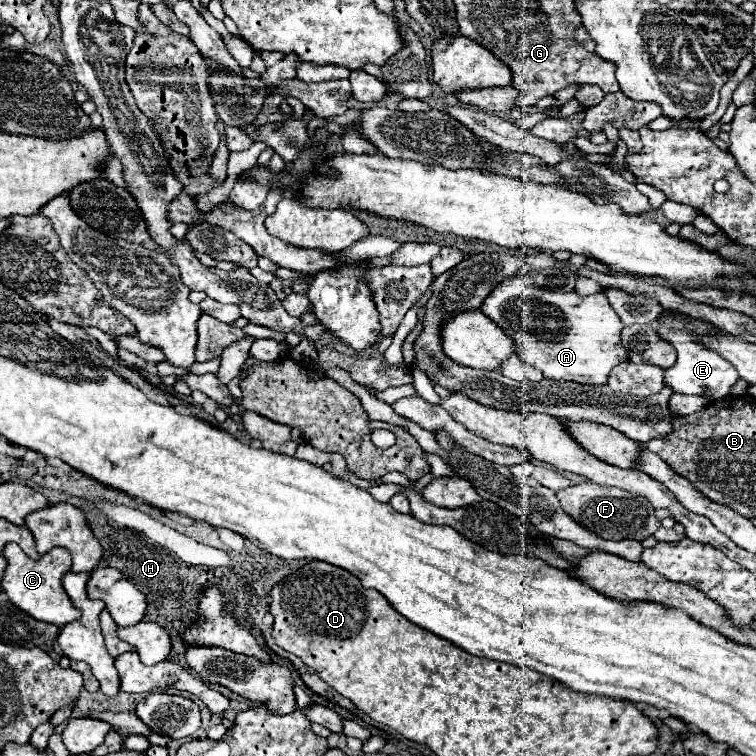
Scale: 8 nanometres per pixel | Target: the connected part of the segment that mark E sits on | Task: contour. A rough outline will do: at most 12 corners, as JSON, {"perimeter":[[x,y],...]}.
{"perimeter":[[662,324],[660,340],[678,352],[664,370],[676,394],[726,398],[738,372],[686,330]]}

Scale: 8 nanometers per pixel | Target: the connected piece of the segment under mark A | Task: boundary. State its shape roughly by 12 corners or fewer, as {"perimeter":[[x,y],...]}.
{"perimeter":[[504,278],[480,310],[550,380],[626,362],[604,292]]}

